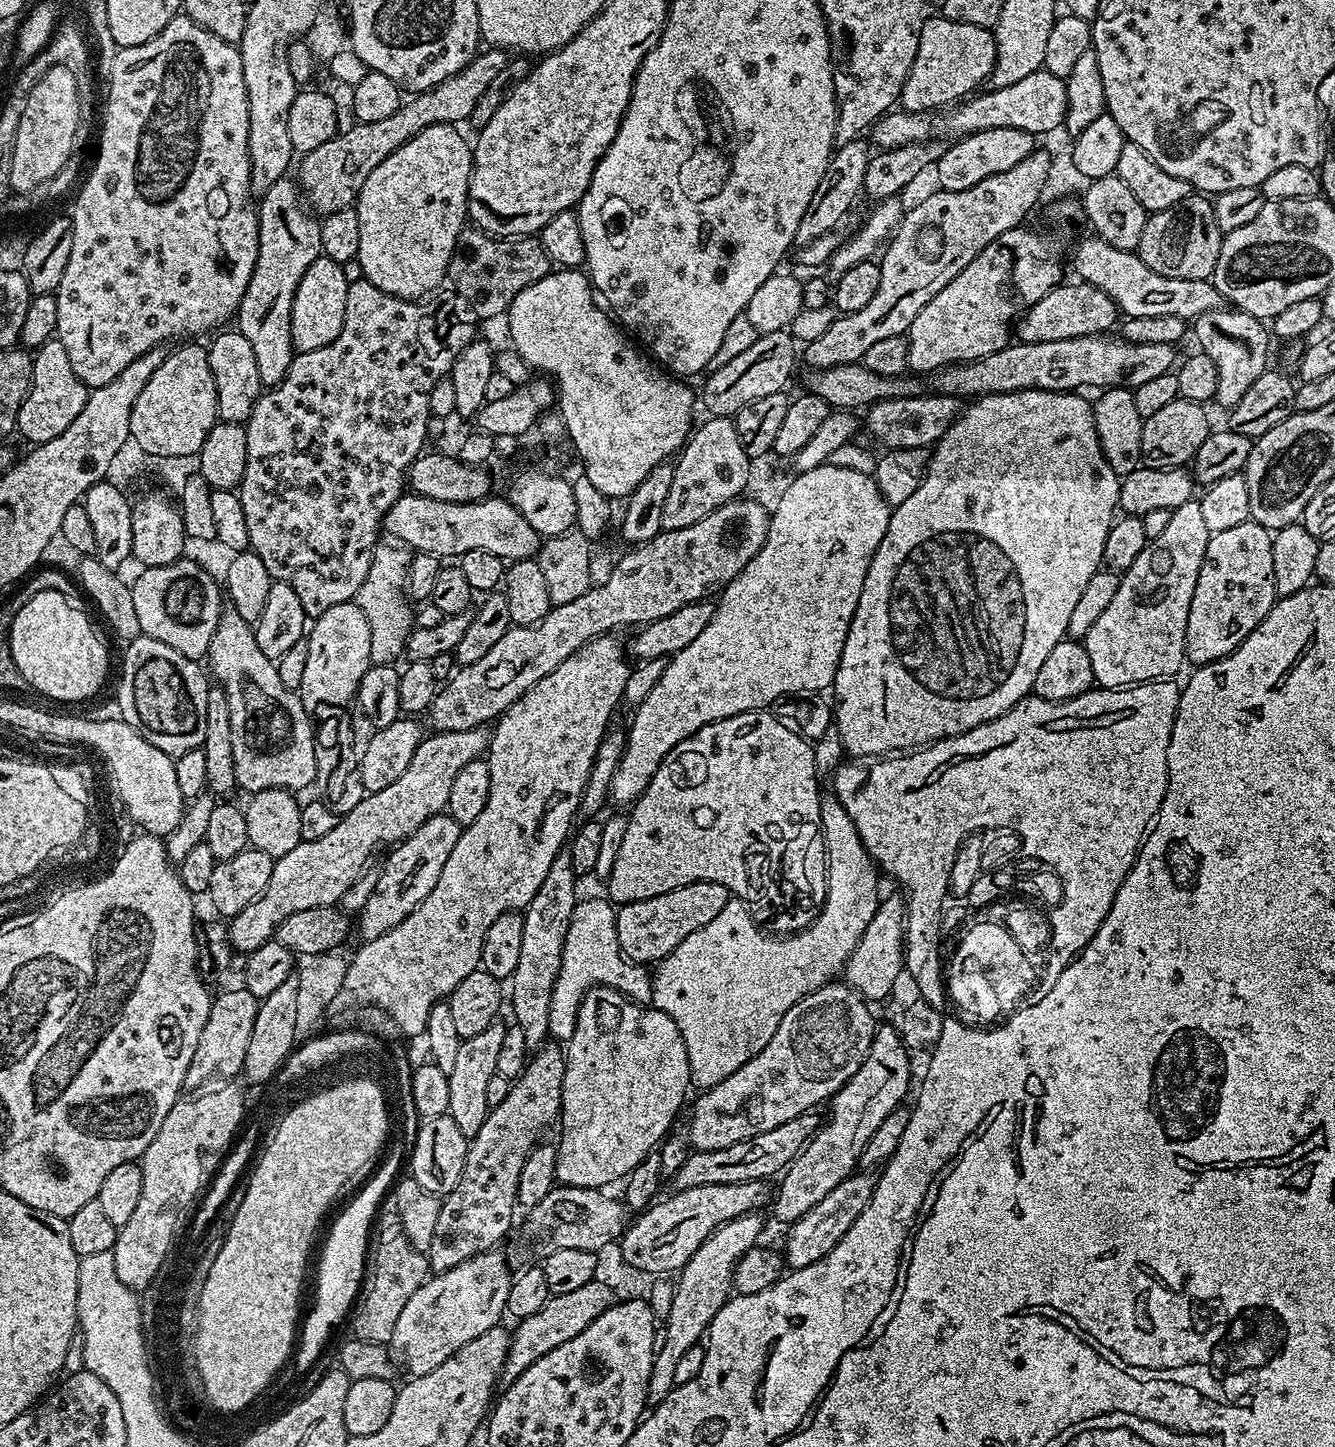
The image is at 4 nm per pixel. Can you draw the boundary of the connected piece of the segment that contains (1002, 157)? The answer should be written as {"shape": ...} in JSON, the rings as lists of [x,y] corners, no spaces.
{"shape":[[[1013,128],[998,130],[982,130],[969,136],[961,136],[955,142],[949,143],[946,154],[934,166],[936,180],[941,189],[946,192],[970,190],[970,186],[978,186],[982,178],[990,178],[990,174],[1002,174],[1002,170],[1010,170],[1010,166],[1018,166],[1022,158],[1026,158],[1034,150],[1033,133]]]}

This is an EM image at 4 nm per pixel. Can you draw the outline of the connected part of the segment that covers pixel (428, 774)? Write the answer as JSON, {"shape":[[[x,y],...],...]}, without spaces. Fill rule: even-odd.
{"shape":[[[483,727],[457,732],[433,731],[431,735],[425,735],[421,739],[410,766],[406,766],[405,772],[395,782],[390,782],[390,786],[386,786],[386,790],[365,794],[362,802],[358,802],[358,806],[354,806],[354,810],[350,810],[345,816],[339,817],[334,830],[328,831],[322,838],[301,840],[298,846],[294,846],[294,850],[290,850],[290,854],[275,857],[270,870],[270,882],[266,882],[266,890],[262,890],[262,894],[258,894],[258,898],[254,898],[254,902],[250,902],[250,906],[245,906],[237,916],[233,916],[227,921],[228,937],[237,953],[253,952],[258,950],[258,946],[273,939],[278,926],[282,922],[286,922],[286,918],[290,918],[290,914],[339,905],[342,894],[346,894],[346,890],[350,890],[350,886],[369,867],[368,859],[371,858],[372,851],[379,844],[388,844],[387,846],[399,844],[410,834],[414,834],[414,830],[418,830],[418,826],[422,826],[422,822],[426,822],[426,818],[441,815],[447,809],[450,785],[458,775],[458,770],[462,770],[462,766],[466,766],[466,762],[479,760],[485,755],[490,736]]]}

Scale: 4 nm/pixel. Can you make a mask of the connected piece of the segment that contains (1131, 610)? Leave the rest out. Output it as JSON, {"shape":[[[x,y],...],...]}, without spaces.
{"shape":[[[1199,499],[1187,500],[1182,502],[1182,506],[1178,506],[1172,511],[1170,523],[1162,529],[1162,534],[1158,534],[1158,538],[1149,540],[1145,544],[1142,554],[1138,554],[1138,558],[1134,558],[1134,562],[1130,562],[1130,566],[1123,569],[1118,591],[1110,601],[1110,606],[1106,606],[1106,610],[1094,621],[1094,626],[1090,626],[1090,634],[1086,634],[1082,641],[1086,654],[1090,654],[1090,666],[1094,666],[1094,678],[1099,687],[1126,688],[1133,684],[1147,684],[1149,680],[1175,677],[1177,675],[1175,672],[1180,667],[1185,667],[1184,647],[1186,646],[1186,622],[1190,618],[1190,602],[1194,598],[1194,586],[1198,586],[1198,570],[1202,570],[1202,562],[1206,558],[1206,546],[1212,534],[1210,530],[1206,530],[1206,521],[1202,519],[1202,506]]]}

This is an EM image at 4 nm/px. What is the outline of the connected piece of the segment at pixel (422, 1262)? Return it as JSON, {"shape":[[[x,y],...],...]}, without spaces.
{"shape":[[[394,1210],[381,1211],[372,1223],[364,1280],[350,1311],[351,1335],[366,1342],[388,1344],[406,1302],[410,1302],[414,1290],[418,1290],[429,1275],[427,1255],[410,1246],[410,1238],[406,1238],[406,1229],[402,1227],[402,1218],[398,1218]]]}

